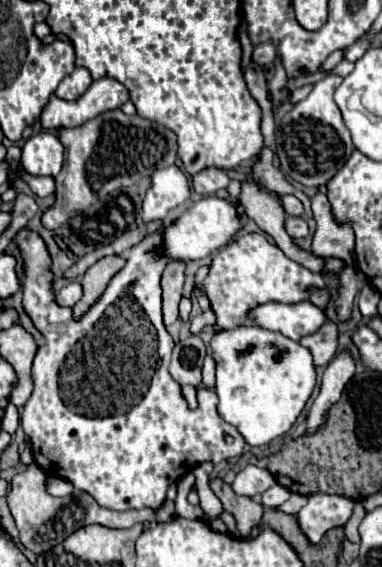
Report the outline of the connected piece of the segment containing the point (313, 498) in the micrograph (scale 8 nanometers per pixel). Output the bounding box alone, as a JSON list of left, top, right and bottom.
[297,493,355,545]

